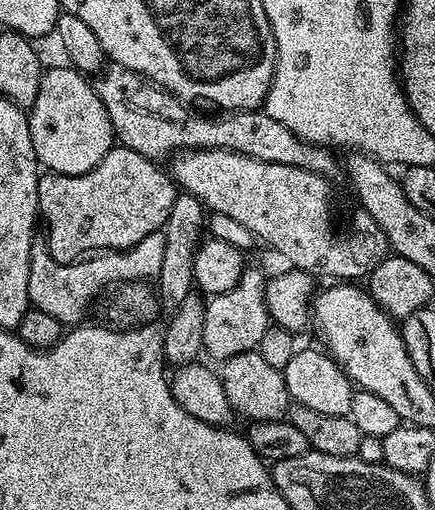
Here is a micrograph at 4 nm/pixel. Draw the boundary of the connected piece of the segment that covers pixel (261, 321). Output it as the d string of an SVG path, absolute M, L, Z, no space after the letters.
M251 266L244 267L241 282L225 294L217 294L206 301L203 309L203 352L212 361L222 362L242 352L252 351L260 342L261 334L269 327L267 303L263 297L265 276Z

